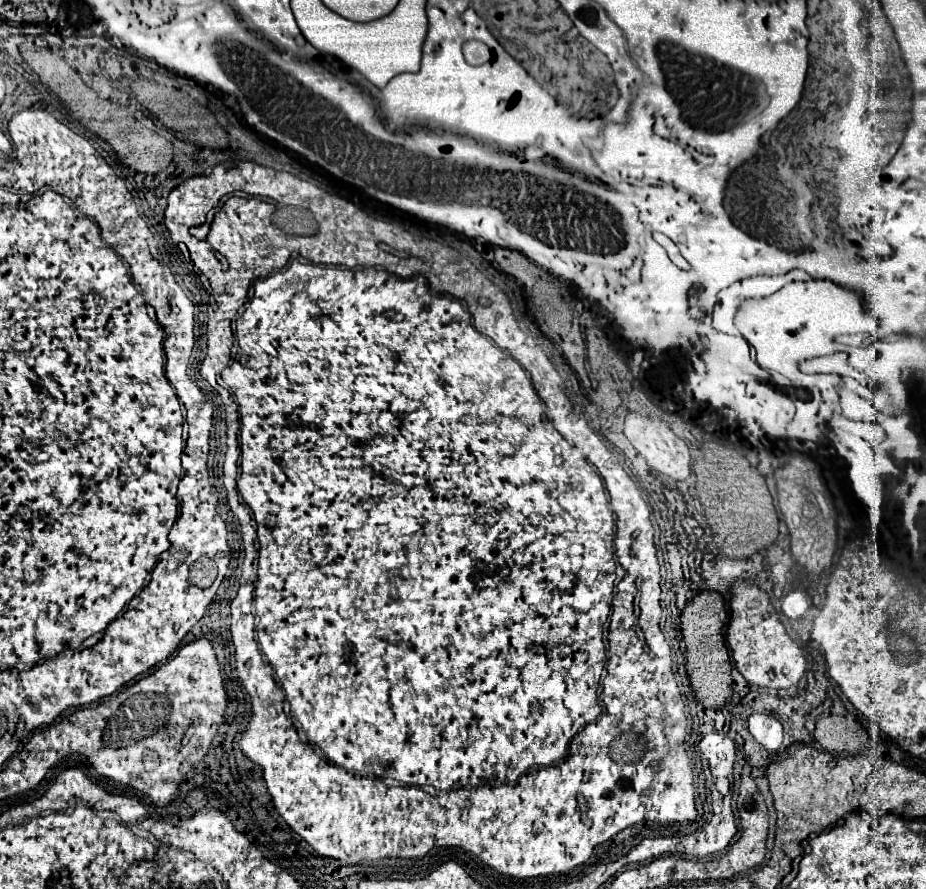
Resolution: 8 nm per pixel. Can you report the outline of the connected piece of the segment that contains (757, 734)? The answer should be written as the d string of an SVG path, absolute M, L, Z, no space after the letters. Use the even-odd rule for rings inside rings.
M765 713L749 717L749 731L755 737L755 741L767 751L777 751L783 741L783 725L775 717Z

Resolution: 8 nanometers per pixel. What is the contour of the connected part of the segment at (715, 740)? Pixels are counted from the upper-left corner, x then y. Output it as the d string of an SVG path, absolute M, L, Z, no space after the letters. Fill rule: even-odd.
M715 733L705 735L699 747L711 765L711 773L714 778L733 775L737 749L735 749L735 743L727 735L715 735Z

